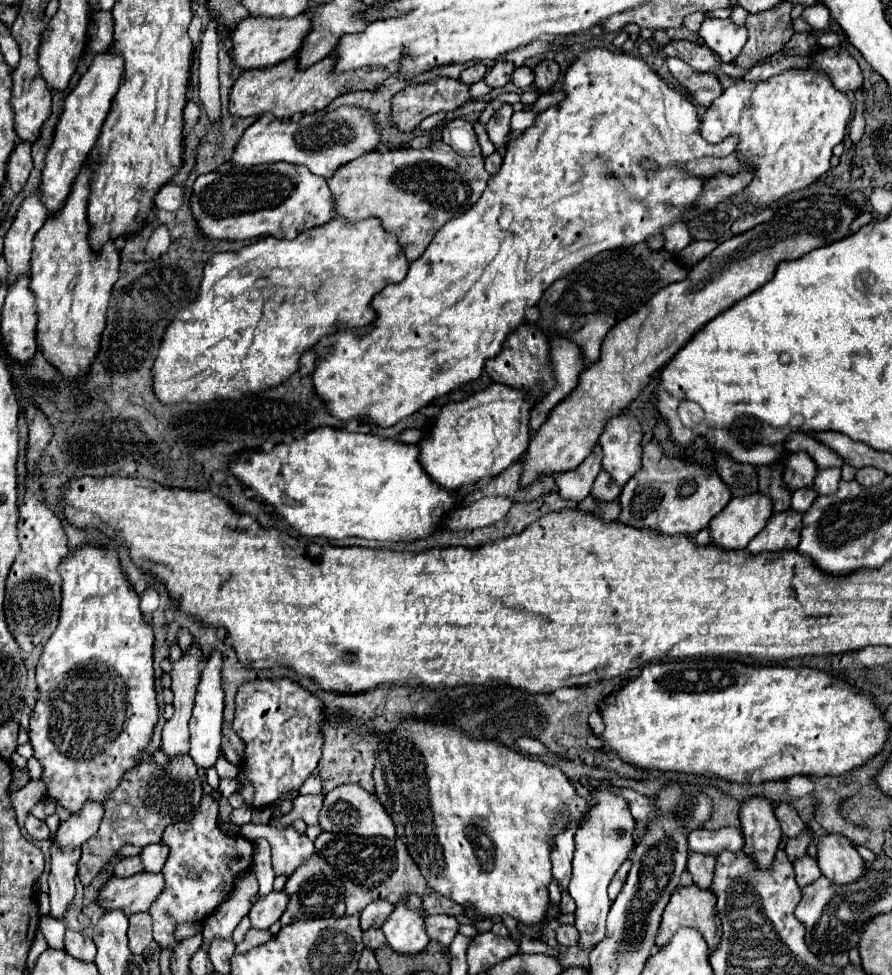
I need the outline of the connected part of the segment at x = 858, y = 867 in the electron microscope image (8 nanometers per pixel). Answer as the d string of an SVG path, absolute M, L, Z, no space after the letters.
M825 834L817 842L817 862L821 874L833 884L851 884L865 872L865 864L849 838Z

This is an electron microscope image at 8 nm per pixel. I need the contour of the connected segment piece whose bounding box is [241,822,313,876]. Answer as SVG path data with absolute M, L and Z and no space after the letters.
M249 822L241 826L241 836L247 840L265 838L271 844L275 874L291 876L313 854L313 842L307 838L307 834L297 832L293 826L283 828Z

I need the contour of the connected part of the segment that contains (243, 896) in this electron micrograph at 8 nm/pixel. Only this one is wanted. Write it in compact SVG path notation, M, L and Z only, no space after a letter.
M251 870L237 876L231 896L203 922L203 942L201 948L207 952L213 938L231 936L235 926L251 908L251 896L257 894L257 878Z

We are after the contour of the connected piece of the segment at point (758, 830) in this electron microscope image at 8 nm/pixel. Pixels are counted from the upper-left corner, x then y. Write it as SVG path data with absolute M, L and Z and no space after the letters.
M751 796L741 804L739 818L745 834L743 852L749 854L759 868L769 868L783 834L773 814L771 800L765 796Z

